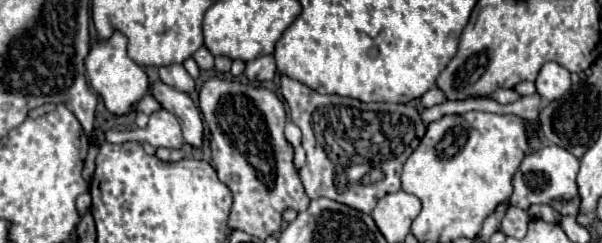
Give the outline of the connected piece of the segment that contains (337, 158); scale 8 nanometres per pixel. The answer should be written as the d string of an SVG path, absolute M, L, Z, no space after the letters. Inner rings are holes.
M288 76L280 78L280 90L290 106L292 122L302 130L306 164L300 168L300 180L310 198L324 196L370 214L380 196L400 190L402 166L426 134L426 124L412 104L370 102L364 106L356 98L318 94Z

